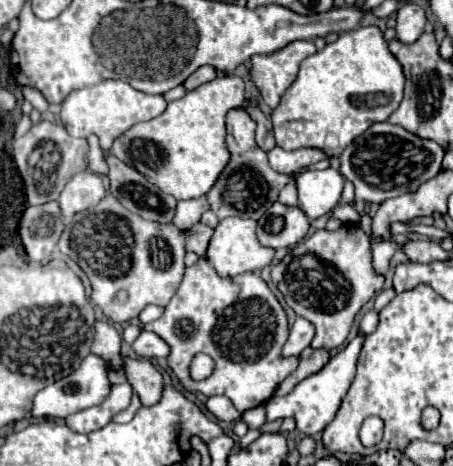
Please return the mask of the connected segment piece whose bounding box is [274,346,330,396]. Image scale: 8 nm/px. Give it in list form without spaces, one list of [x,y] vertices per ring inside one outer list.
[[[308,346],[308,348],[302,350],[302,354],[298,356],[298,368],[276,388],[274,396],[286,396],[288,392],[292,392],[292,388],[294,388],[300,380],[304,380],[304,378],[320,372],[328,360],[330,360],[328,350],[314,350],[312,346]]]

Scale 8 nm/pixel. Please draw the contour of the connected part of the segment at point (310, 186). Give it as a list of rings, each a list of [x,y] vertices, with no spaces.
[[[306,170],[296,180],[298,206],[308,220],[316,220],[328,214],[340,202],[342,188],[344,178],[338,170]]]

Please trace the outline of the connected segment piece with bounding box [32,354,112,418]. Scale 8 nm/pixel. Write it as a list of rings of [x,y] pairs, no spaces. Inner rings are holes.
[[[88,354],[82,360],[78,370],[74,370],[72,374],[68,374],[66,378],[58,380],[58,382],[54,382],[52,386],[40,390],[34,396],[32,416],[38,416],[38,418],[66,418],[74,412],[80,412],[80,410],[86,410],[86,408],[92,408],[92,406],[100,404],[108,396],[110,388],[112,388],[112,382],[108,378],[108,364],[100,356]]]

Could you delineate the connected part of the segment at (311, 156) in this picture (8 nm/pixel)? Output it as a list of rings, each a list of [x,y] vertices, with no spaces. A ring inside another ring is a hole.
[[[272,148],[268,152],[268,160],[270,160],[270,166],[280,172],[280,174],[294,174],[298,172],[300,168],[304,166],[310,166],[310,164],[316,164],[320,160],[324,160],[326,154],[316,150],[316,148],[300,148],[300,150],[292,150],[292,152],[286,152],[282,148]]]

